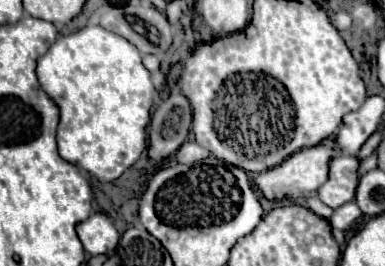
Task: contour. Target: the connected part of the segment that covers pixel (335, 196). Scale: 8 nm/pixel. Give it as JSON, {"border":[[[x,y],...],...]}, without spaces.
{"border":[[[352,155],[332,157],[328,163],[328,181],[318,189],[318,197],[332,209],[348,203],[356,195],[358,159]]]}

